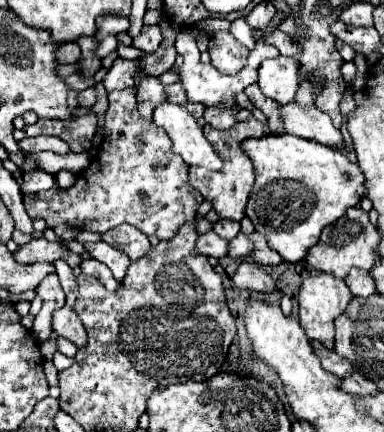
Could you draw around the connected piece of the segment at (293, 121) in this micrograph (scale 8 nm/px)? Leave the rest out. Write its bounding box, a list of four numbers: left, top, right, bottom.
[282,104,344,148]

